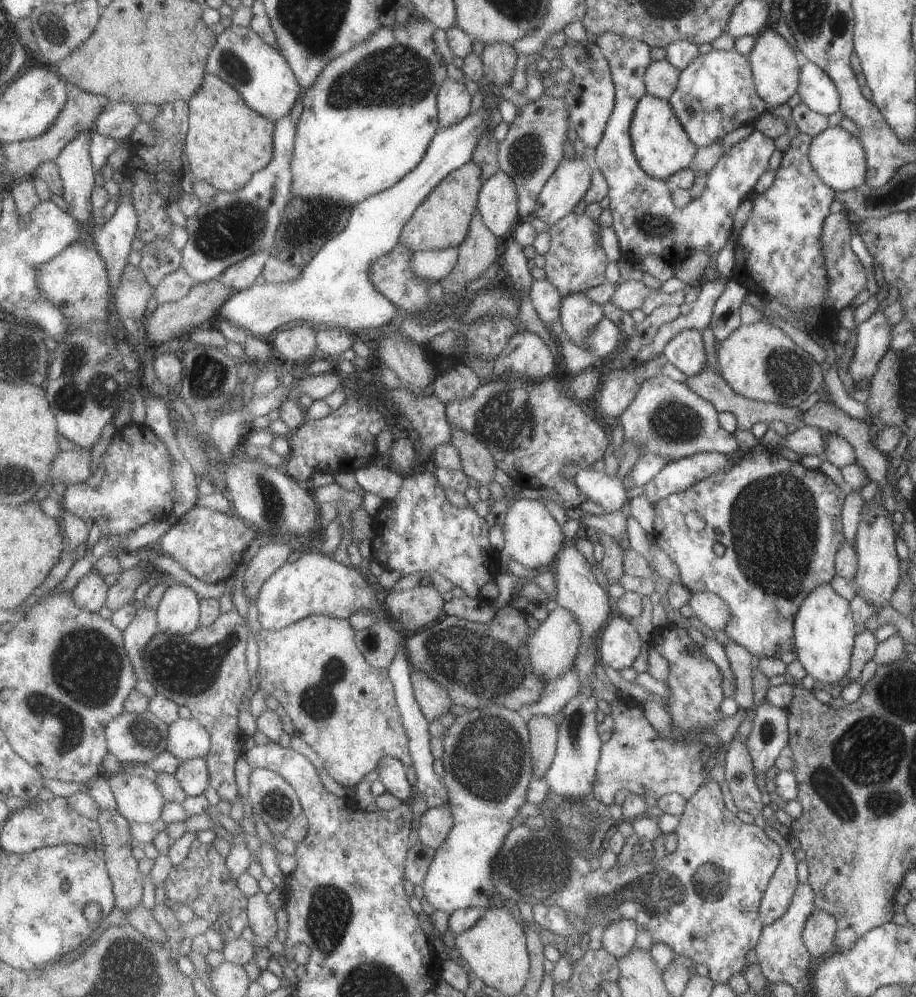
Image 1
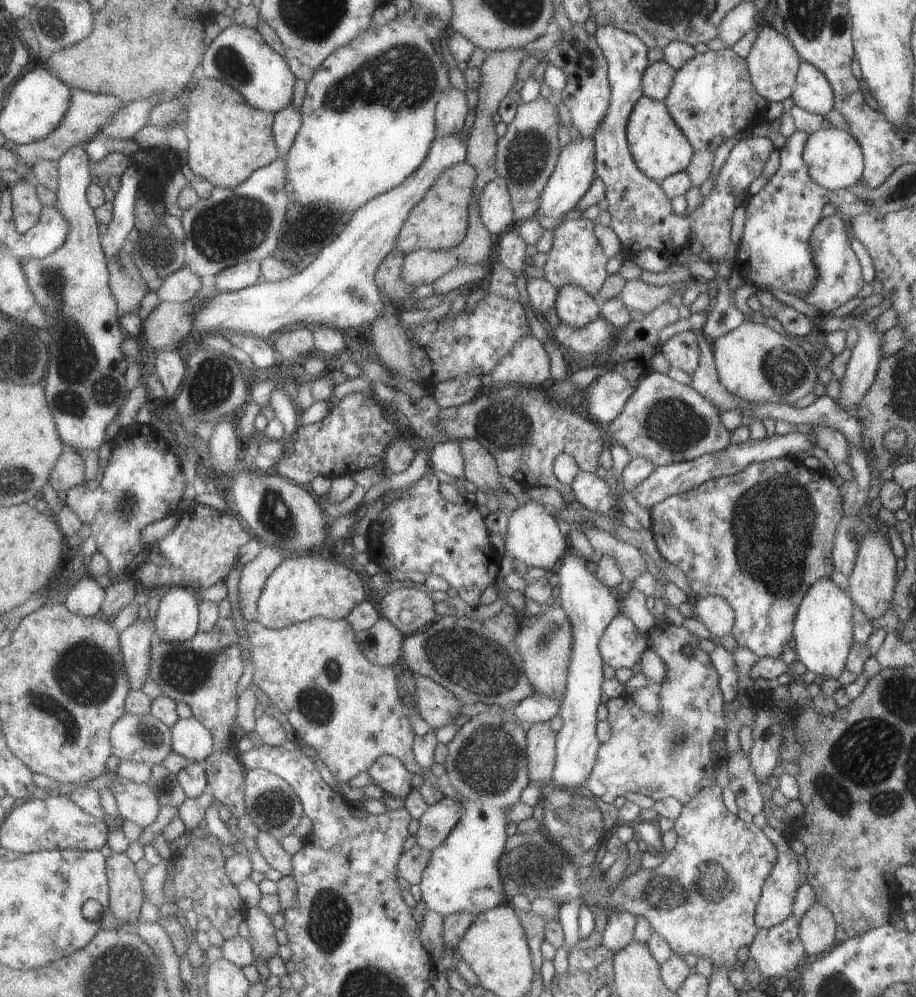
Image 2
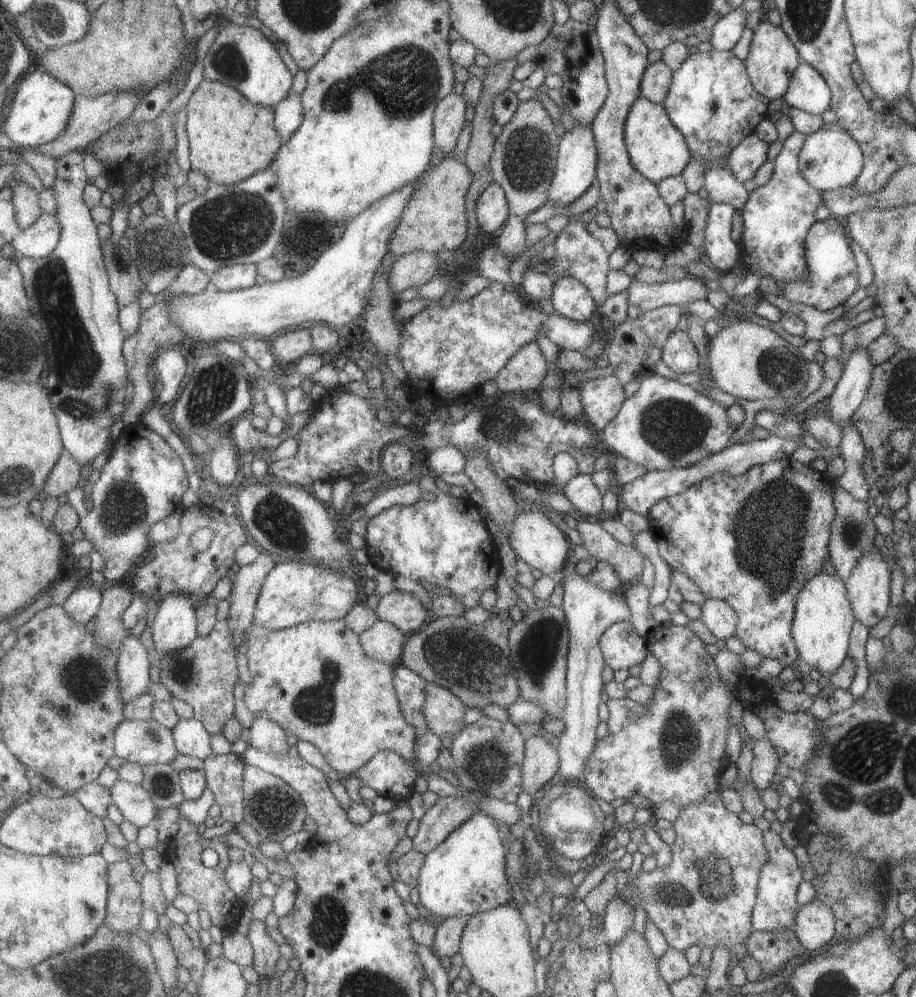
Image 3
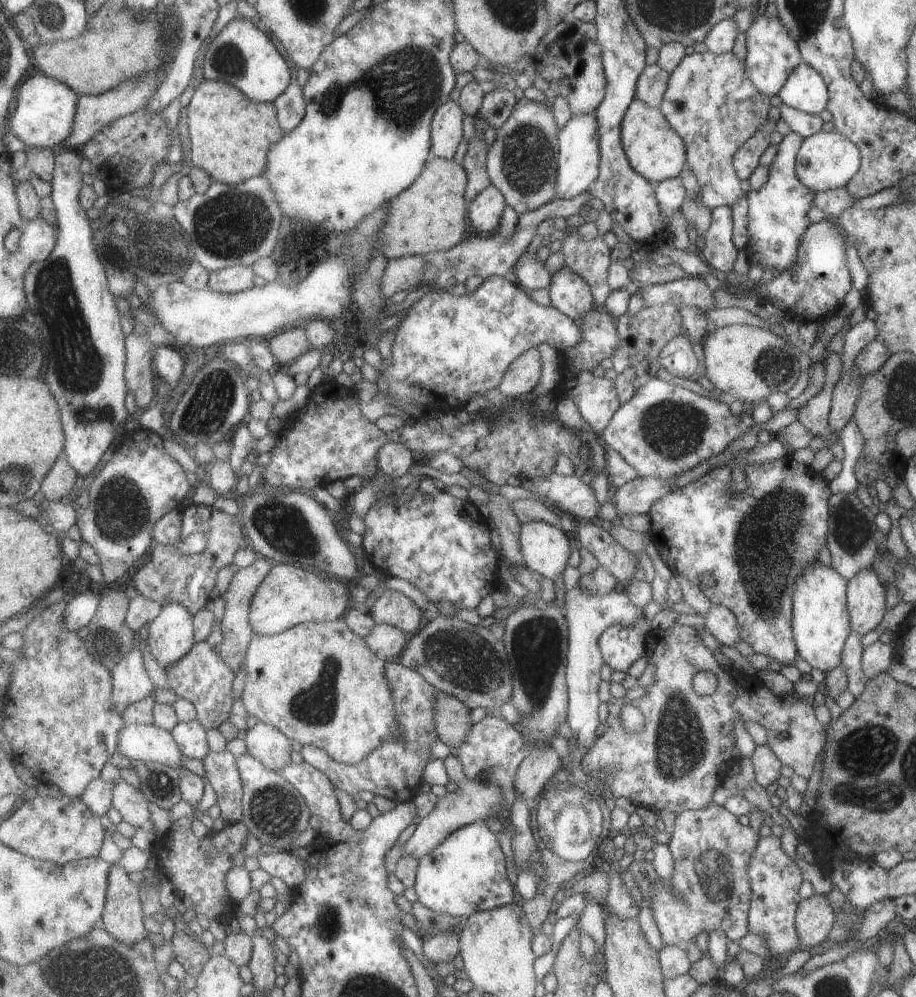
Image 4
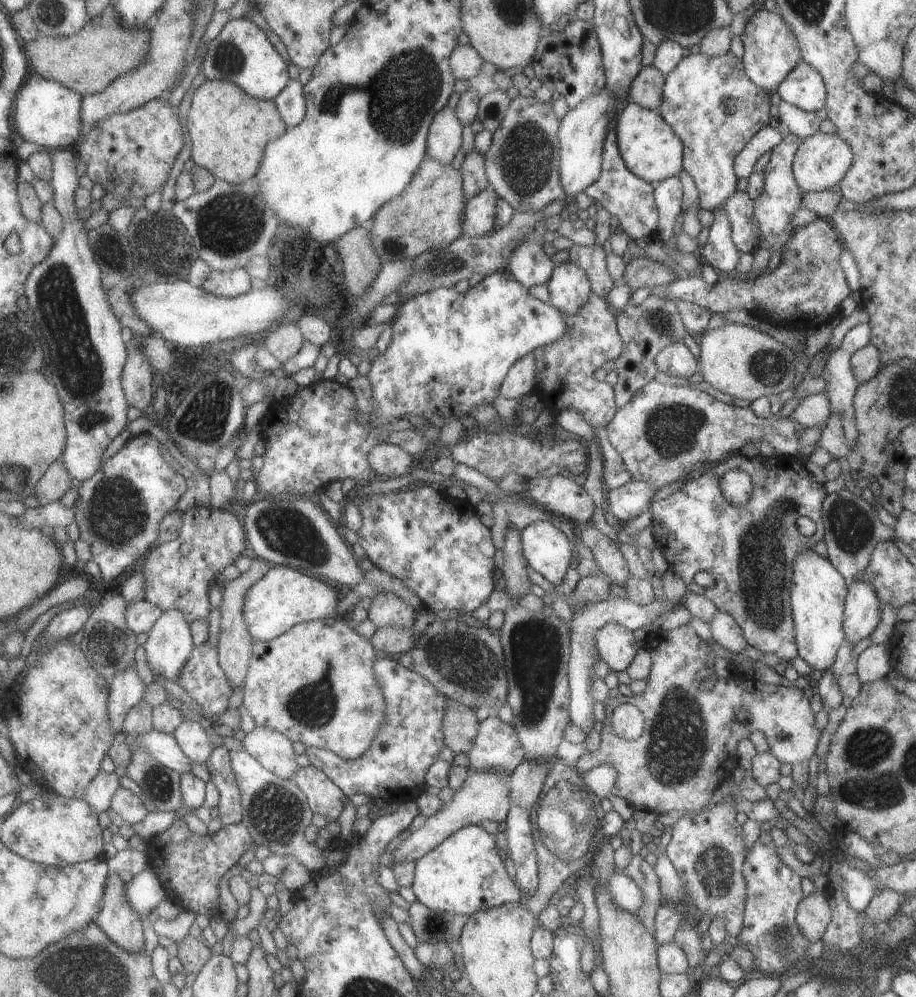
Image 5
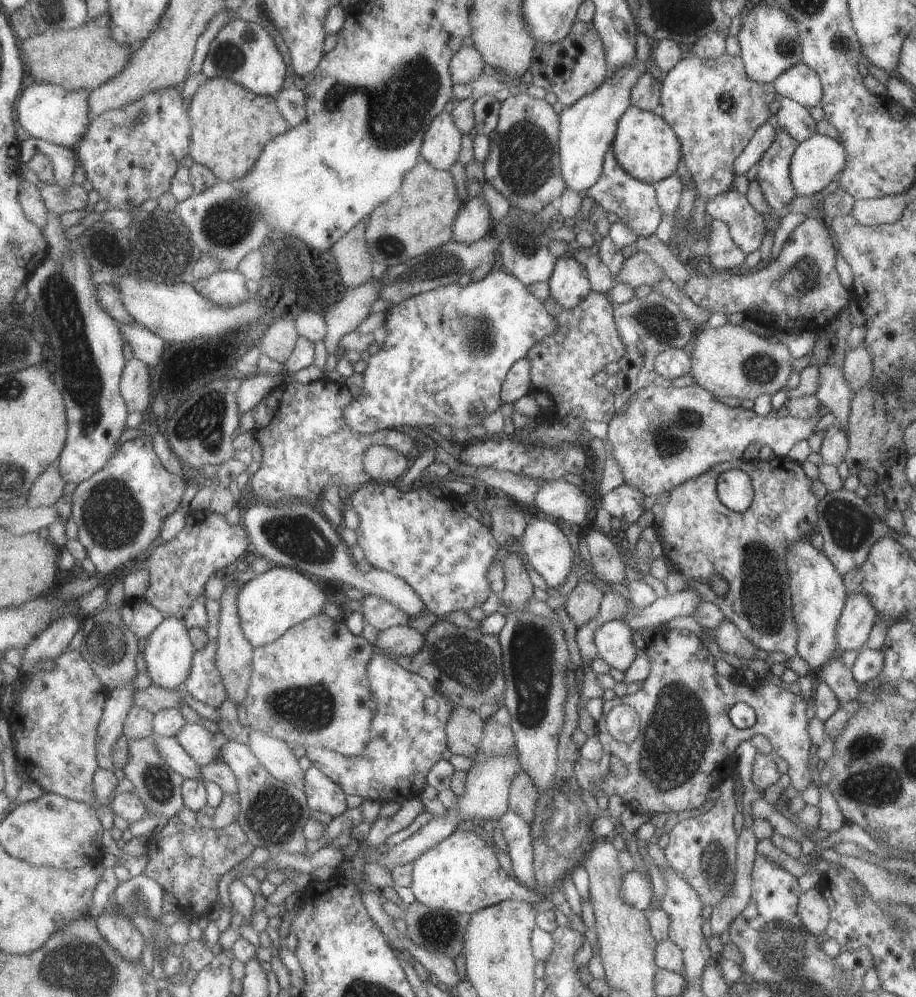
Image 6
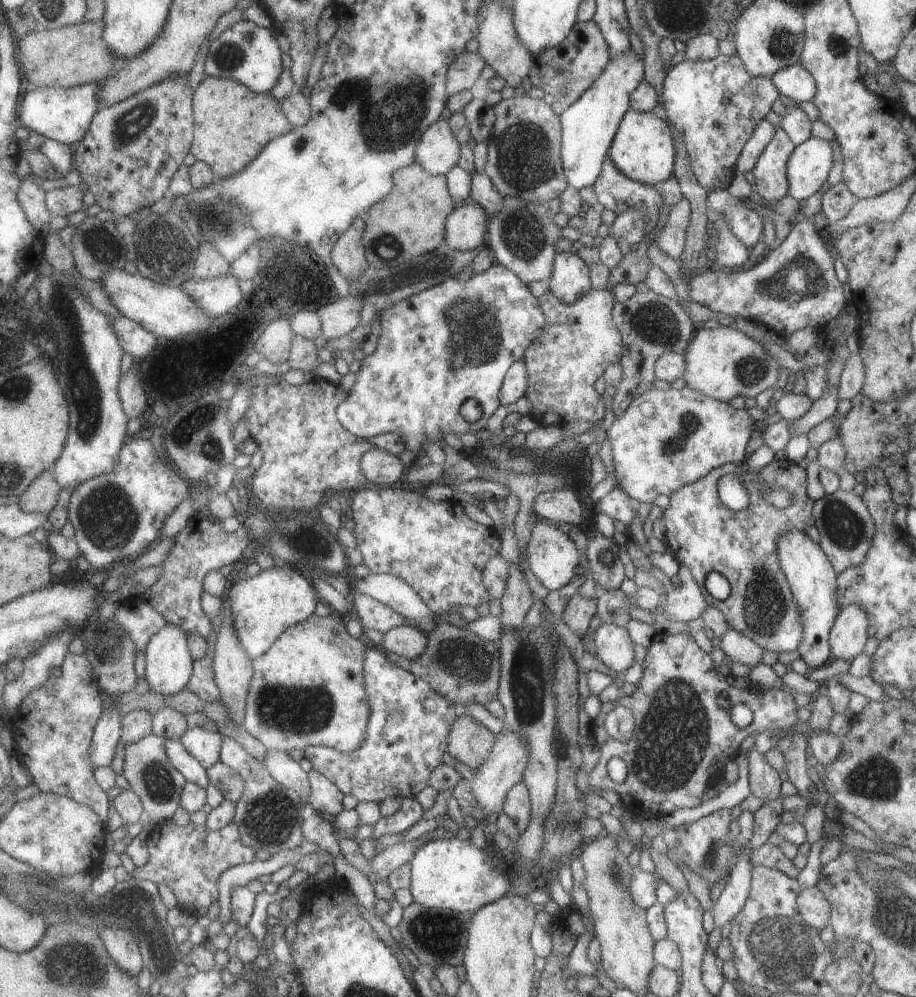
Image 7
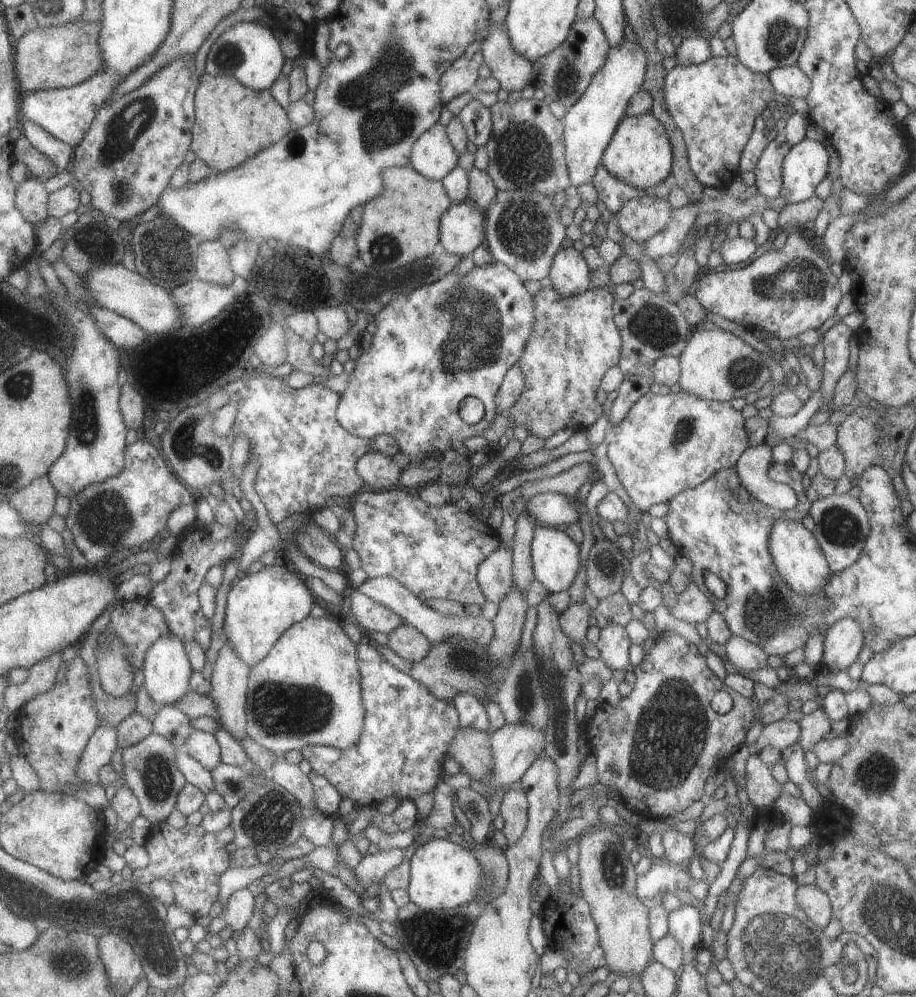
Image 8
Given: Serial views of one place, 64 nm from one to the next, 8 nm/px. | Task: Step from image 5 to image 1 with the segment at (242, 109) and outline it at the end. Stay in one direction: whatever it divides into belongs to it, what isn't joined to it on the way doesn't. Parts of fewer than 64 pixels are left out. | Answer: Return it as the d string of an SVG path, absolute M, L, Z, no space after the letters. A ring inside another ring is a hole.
M207 74L201 90L188 103L190 129L186 136L186 165L197 180L205 180L218 190L237 192L251 182L255 173L274 161L276 122L253 110L226 80Z

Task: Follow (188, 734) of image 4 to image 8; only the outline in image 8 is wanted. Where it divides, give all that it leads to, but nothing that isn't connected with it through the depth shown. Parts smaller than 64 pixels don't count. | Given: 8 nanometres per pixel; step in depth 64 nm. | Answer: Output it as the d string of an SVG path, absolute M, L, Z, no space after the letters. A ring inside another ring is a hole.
M194 730L185 744L185 750L211 772L223 764L222 747L215 734Z

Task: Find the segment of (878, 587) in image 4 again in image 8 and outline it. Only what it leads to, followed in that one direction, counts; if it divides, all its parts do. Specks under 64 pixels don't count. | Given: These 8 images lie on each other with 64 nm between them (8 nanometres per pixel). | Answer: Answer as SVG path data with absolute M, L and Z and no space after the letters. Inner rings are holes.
M850 617L838 619L826 630L824 652L819 672L846 670L857 660L864 646L864 632Z

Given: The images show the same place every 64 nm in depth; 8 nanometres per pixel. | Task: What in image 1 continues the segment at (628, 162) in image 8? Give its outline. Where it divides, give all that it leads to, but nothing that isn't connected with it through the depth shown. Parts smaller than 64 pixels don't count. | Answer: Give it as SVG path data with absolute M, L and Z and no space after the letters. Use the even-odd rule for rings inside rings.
M647 93L635 105L630 124L630 138L633 140L633 151L638 165L648 175L659 180L665 180L678 170L690 167L697 150L693 142L687 138L683 127L679 126L667 101Z

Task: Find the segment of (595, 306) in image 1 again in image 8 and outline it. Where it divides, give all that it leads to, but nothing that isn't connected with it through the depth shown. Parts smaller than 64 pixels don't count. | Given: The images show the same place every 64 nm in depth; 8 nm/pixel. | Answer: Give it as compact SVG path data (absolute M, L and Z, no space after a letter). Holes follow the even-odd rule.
M575 248L561 249L556 255L549 282L566 298L587 293L589 268L583 254Z

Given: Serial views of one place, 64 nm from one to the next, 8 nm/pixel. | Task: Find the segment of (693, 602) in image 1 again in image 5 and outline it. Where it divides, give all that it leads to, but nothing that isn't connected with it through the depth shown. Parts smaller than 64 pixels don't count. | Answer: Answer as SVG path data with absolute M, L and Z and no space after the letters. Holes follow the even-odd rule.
M718 611L708 625L713 641L731 654L739 654L747 645L737 622L729 614Z

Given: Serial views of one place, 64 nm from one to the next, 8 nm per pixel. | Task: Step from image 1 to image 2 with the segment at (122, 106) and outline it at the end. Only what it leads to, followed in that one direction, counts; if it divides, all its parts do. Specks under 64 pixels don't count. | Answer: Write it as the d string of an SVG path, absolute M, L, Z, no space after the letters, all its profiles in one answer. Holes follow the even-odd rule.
M160 99L132 101L120 109L103 130L103 134L113 139L133 139L133 136L150 123L151 110L161 103Z

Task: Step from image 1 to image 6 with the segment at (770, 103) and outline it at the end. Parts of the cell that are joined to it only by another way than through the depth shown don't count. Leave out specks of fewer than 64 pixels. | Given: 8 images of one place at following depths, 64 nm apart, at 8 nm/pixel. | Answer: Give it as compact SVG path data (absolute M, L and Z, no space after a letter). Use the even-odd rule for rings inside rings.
M762 3L743 14L740 32L736 35L744 72L752 82L772 85L785 70L802 63L801 46L796 25L784 14L777 4L764 6Z

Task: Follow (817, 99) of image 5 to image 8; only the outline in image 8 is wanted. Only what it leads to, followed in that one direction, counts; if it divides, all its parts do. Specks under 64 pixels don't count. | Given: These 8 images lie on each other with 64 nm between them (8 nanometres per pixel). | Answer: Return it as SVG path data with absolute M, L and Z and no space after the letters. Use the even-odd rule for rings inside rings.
M796 65L776 67L766 74L768 82L778 97L807 97L811 84L806 74Z

